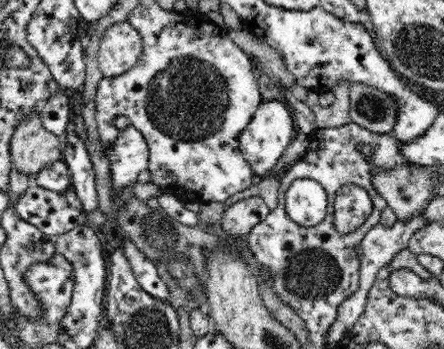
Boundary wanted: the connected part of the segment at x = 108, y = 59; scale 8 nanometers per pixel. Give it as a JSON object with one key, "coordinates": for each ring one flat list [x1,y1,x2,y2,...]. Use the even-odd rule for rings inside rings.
{"coordinates":[[127,21,108,27,100,39,98,64,103,77,117,77,137,65,143,40]]}

